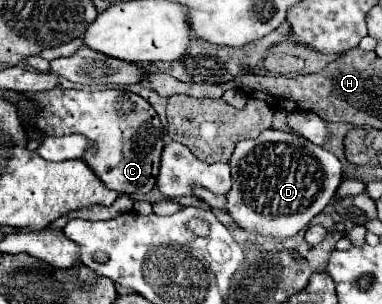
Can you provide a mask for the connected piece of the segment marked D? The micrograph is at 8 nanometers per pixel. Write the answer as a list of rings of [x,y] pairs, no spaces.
[[[268,129],[256,139],[240,141],[230,167],[232,189],[226,193],[226,211],[238,227],[264,237],[284,239],[302,231],[334,199],[342,183],[338,157],[290,131]]]

